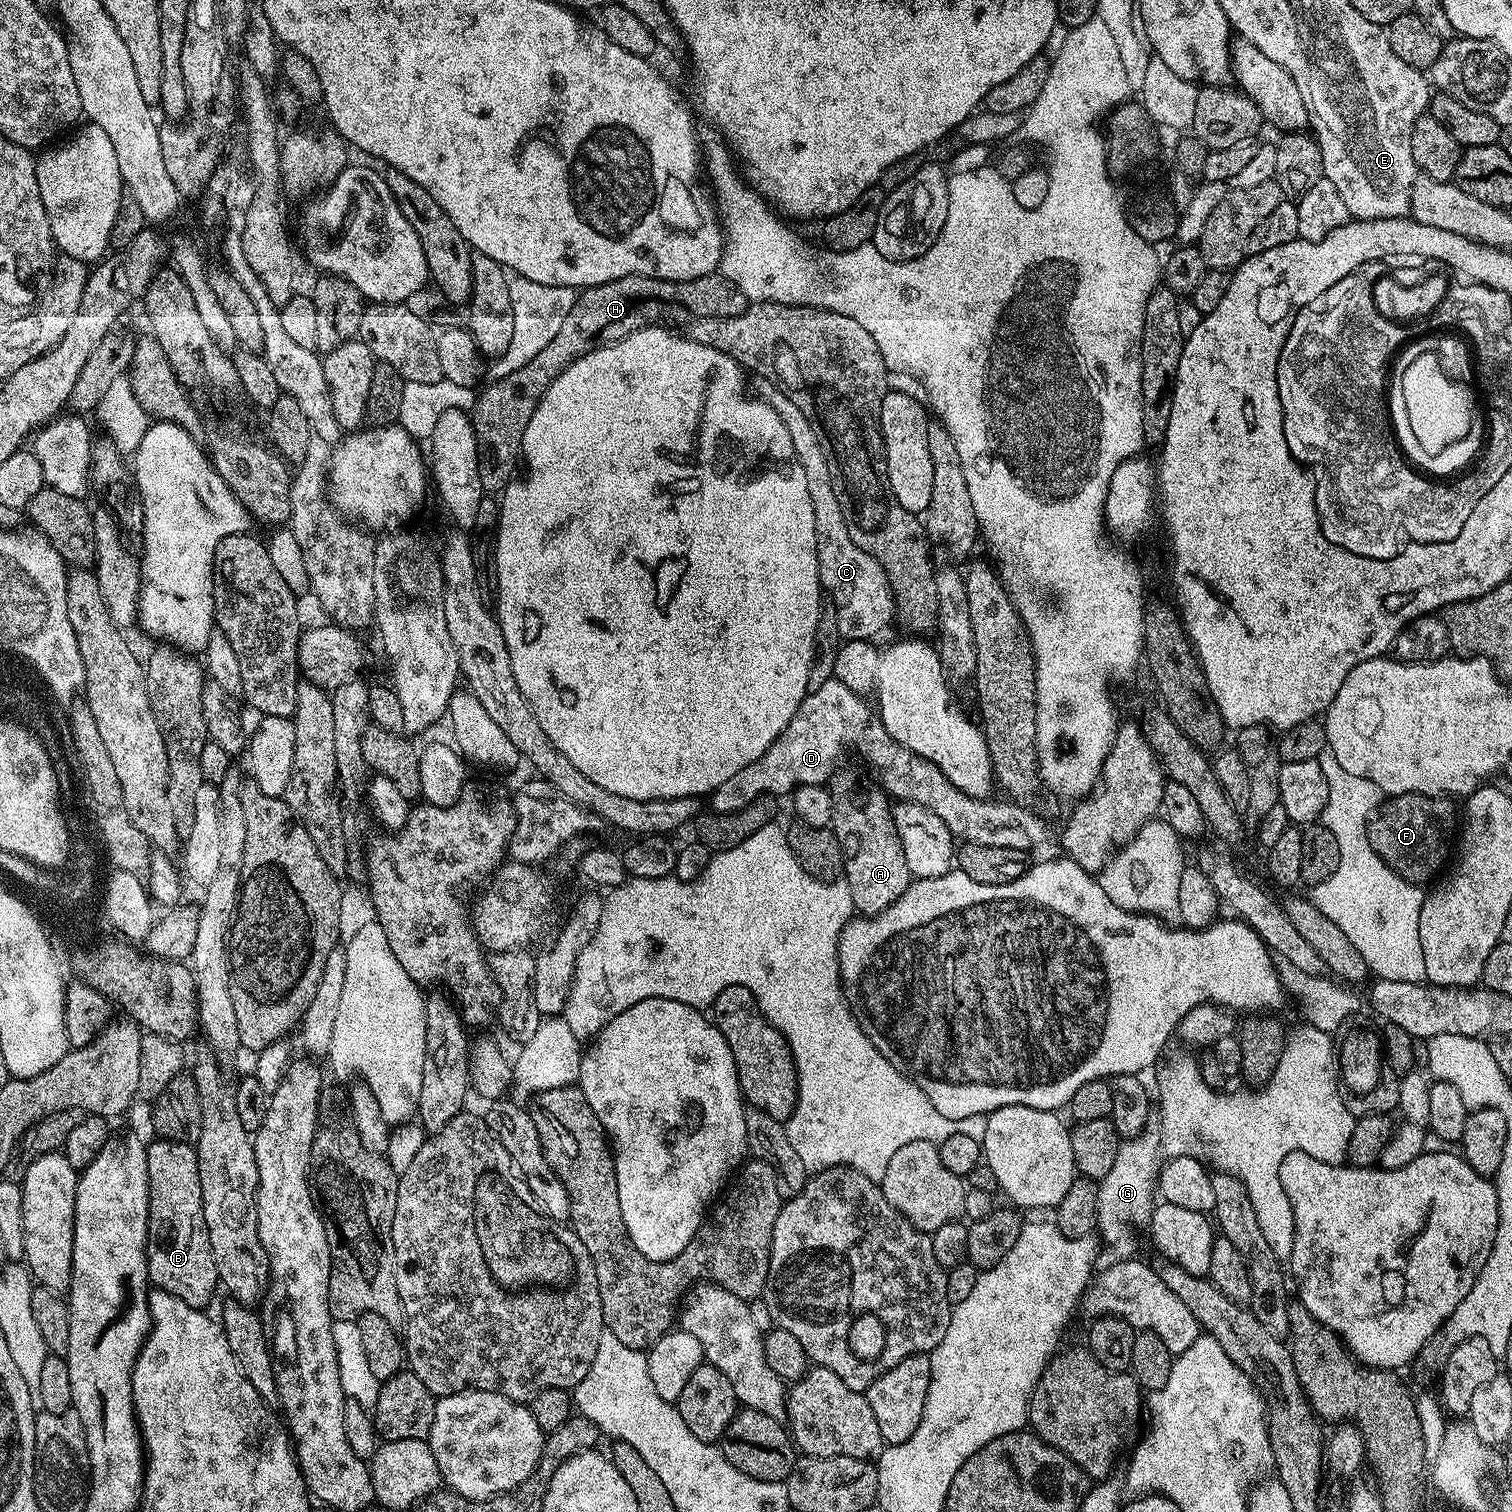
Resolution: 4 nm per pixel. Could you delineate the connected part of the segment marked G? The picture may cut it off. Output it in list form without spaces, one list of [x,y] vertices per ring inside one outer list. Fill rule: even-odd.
[[[1149,1111],[1147,1126],[1142,1134],[1133,1140],[1123,1141],[1119,1153],[1114,1158],[1113,1169],[1097,1183],[1098,1214],[1096,1215],[1097,1233],[1106,1242],[1116,1260],[1133,1259],[1139,1252],[1138,1236],[1134,1228],[1147,1229],[1152,1223],[1156,1191],[1159,1183],[1164,1155],[1161,1146],[1161,1122],[1157,1111]]]

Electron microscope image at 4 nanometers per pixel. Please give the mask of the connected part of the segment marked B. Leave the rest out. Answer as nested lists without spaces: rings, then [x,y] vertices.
[[[183,1140],[153,1141],[148,1144],[148,1279],[155,1287],[166,1290],[166,1294],[182,1298],[186,1306],[204,1310],[218,1289],[220,1275],[202,1214],[204,1203],[196,1149]]]

